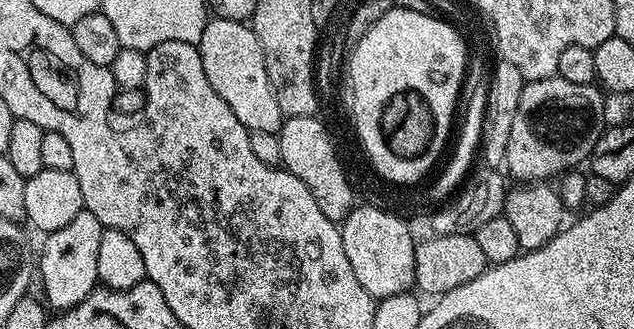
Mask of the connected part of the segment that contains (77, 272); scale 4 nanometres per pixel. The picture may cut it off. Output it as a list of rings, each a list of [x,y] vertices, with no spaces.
[[[84,209],[77,213],[77,217],[73,217],[73,221],[69,221],[69,225],[50,232],[44,238],[47,240],[43,243],[43,252],[37,255],[37,279],[43,282],[42,298],[48,308],[56,312],[67,311],[73,305],[85,301],[85,297],[95,290],[99,283],[97,252],[104,230],[101,221]]]

